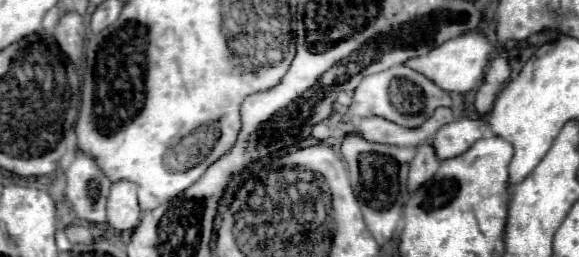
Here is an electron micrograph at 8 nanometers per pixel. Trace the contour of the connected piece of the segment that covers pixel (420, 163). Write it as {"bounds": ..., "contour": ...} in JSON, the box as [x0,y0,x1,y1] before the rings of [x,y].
{"bounds":[408,142,440,194],"contour":[[[424,142],[416,148],[416,156],[410,164],[410,178],[408,178],[408,190],[414,194],[424,182],[428,182],[440,166],[440,160],[434,154],[434,148]]]}

